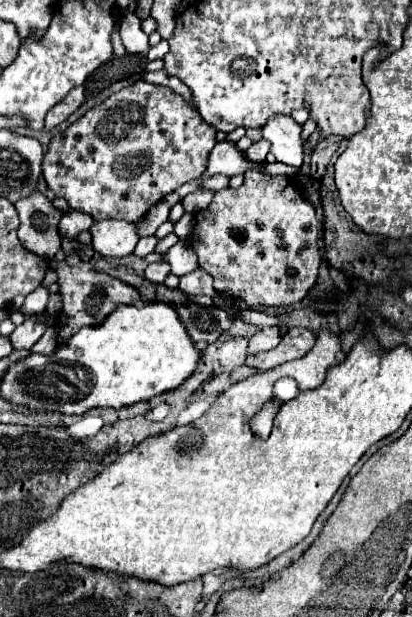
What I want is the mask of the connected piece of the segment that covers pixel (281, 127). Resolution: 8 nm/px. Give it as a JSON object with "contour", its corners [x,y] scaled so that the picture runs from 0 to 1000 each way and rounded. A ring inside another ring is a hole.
{"contour":[[[663,186],[633,206],[638,225],[648,225],[663,238],[663,251],[677,264],[731,271],[735,264],[735,229],[726,222],[731,203],[721,203],[701,186]]]}

